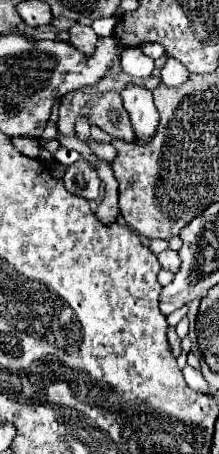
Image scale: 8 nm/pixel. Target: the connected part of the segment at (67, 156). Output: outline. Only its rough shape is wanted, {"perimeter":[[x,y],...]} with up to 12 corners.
{"perimeter":[[59,147],[53,155],[55,163],[69,167],[81,155],[73,149]]}

